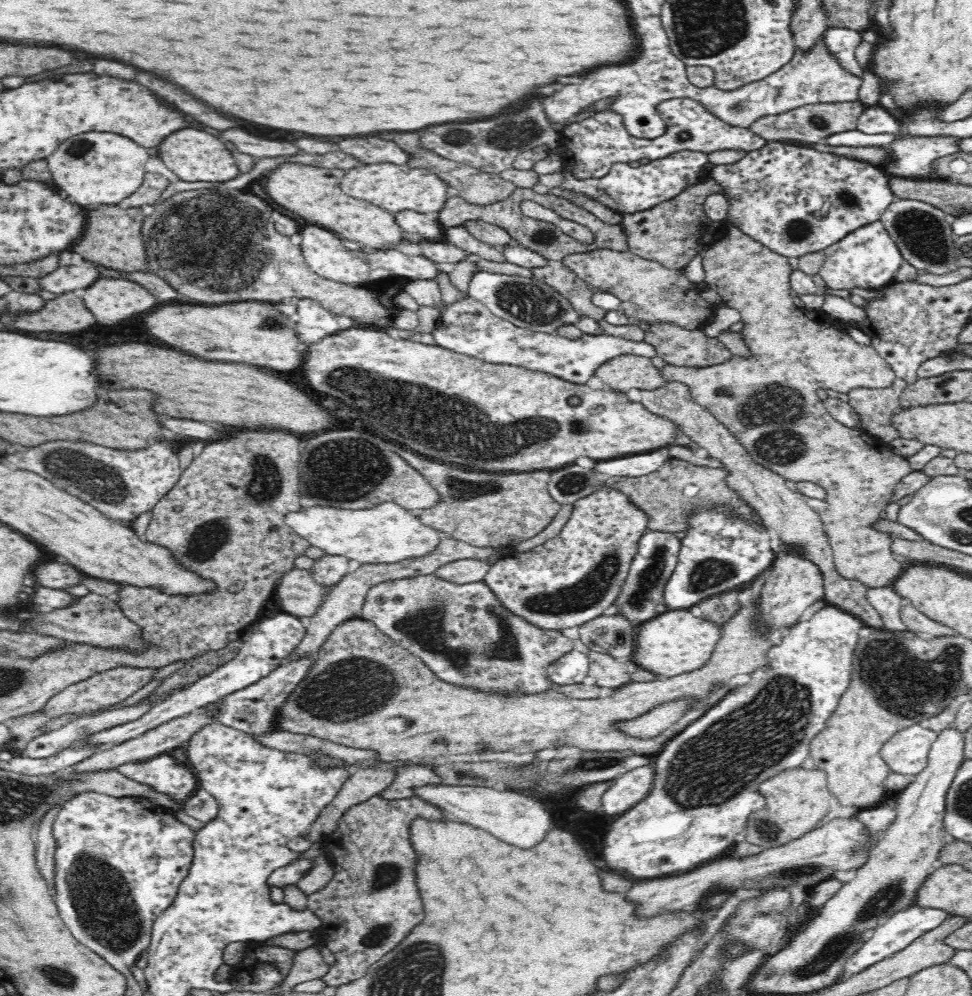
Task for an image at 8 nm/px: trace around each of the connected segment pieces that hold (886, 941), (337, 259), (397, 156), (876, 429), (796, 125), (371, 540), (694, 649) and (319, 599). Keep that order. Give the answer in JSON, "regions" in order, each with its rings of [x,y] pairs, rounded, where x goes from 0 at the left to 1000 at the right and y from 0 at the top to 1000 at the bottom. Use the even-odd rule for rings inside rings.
{"regions":[[[[939,908],[934,913],[928,913],[924,916],[921,916],[919,919],[916,919],[913,926],[899,933],[897,941],[888,948],[887,951],[883,953],[881,958],[878,958],[870,966],[867,972],[867,978],[872,978],[872,980],[879,980],[891,974],[894,970],[905,966],[910,962],[916,962],[921,956],[930,954],[932,950],[938,948],[948,938],[951,938],[952,935],[959,934],[964,930],[967,930],[968,926],[971,926],[971,923],[974,923],[977,920],[974,916],[963,912],[951,912]]],[[[328,227],[309,229],[309,249],[316,266],[324,274],[338,282],[346,282],[355,286],[379,287],[377,283],[393,281],[399,278],[415,278],[420,281],[447,281],[453,272],[449,264],[436,256],[422,257],[399,248],[387,251],[356,251],[351,239],[337,230]]],[[[385,137],[354,139],[350,143],[350,149],[362,158],[366,158],[371,166],[402,164],[418,169],[418,165],[424,158],[403,141],[391,141]]],[[[921,379],[920,384],[912,390],[896,391],[896,390],[880,390],[873,392],[872,406],[883,416],[886,422],[886,428],[893,436],[905,440],[912,445],[925,439],[925,434],[921,428],[918,428],[918,416],[921,412],[927,409],[926,400],[935,386],[927,380]]],[[[884,100],[879,102],[864,103],[840,103],[838,105],[827,105],[812,110],[810,113],[790,115],[776,121],[771,130],[787,143],[806,144],[829,144],[829,147],[849,145],[856,135],[864,135],[866,132],[881,131],[885,113],[889,105]]],[[[394,504],[383,510],[372,512],[347,511],[341,508],[310,509],[293,518],[293,525],[319,547],[331,550],[337,557],[350,557],[370,566],[393,566],[415,563],[419,560],[433,559],[443,555],[452,545],[454,535],[438,528],[426,514],[404,504]]],[[[709,611],[681,613],[676,619],[655,628],[653,653],[649,660],[650,665],[663,673],[672,675],[677,681],[692,681],[699,679],[699,677],[718,673],[720,669],[724,669],[729,664],[737,647],[741,644],[741,631],[744,631],[744,629],[739,629],[735,624],[726,624],[722,620],[716,620],[710,615]]],[[[302,569],[290,577],[281,600],[286,602],[290,614],[314,622],[325,616],[341,590],[325,584],[315,571]]]]}

